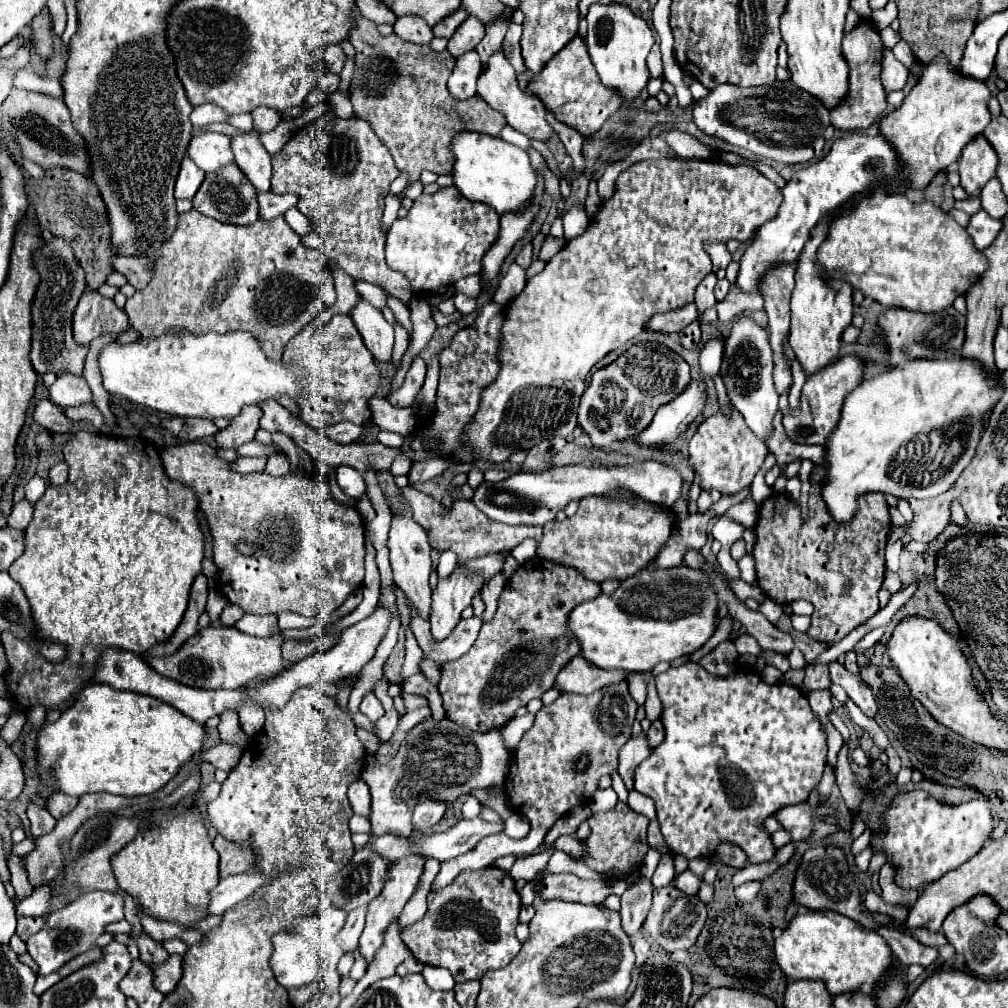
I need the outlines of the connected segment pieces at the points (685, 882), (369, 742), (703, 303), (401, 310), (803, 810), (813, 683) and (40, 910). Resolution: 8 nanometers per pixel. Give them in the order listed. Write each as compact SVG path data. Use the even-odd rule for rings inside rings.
M686 869L686 871L682 871L680 875L676 875L676 879L674 879L674 887L676 889L680 889L682 893L688 893L688 895L696 895L696 891L698 891L698 887L700 887L700 877L696 877L690 869Z
M360 727L356 729L356 733L358 733L358 739L362 741L362 745L364 745L364 749L366 749L366 753L374 757L374 755L376 755L376 751L380 749L380 745L382 745L382 743L380 743L380 739L378 739L376 735L372 735L372 733L368 733L366 729L360 729Z
M710 273L710 275L706 275L706 277L702 279L702 283L696 287L696 299L694 299L694 303L698 305L698 313L714 307L716 297L714 297L712 291L714 291L716 281L718 281L718 279L716 279L716 273Z
M382 289L382 291L386 293L386 303L388 303L388 307L394 311L396 319L398 319L408 331L412 331L412 321L410 321L410 317L408 317L408 309L406 309L406 305L404 305L398 297L390 295L386 289Z
M798 803L798 805L786 805L784 809L778 809L774 817L782 825L782 829L792 835L792 841L804 841L814 829L812 817L822 817L826 813L832 813L832 807L818 807L814 811L810 809L808 803Z
M808 665L806 667L806 677L804 677L804 687L808 691L816 689L828 689L830 677L828 677L828 667L826 665Z
M36 889L30 897L18 901L16 911L20 917L32 917L32 915L46 915L46 905L48 905L48 891L46 889Z

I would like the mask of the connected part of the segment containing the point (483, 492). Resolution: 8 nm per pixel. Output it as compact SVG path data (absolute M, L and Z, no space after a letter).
M656 461L648 463L632 463L622 467L582 467L582 465L568 465L562 469L550 469L544 473L514 473L500 483L482 481L474 489L474 505L486 513L490 519L508 523L508 525L540 525L544 527L548 521L556 517L560 509L566 507L572 499L582 499L586 495L602 495L614 487L628 487L634 493L642 495L648 501L674 505L680 497L682 489L682 475Z

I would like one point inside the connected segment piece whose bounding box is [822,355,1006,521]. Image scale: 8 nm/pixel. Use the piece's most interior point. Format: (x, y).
(900, 408)

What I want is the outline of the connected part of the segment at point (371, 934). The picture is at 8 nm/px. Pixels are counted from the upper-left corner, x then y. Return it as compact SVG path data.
M406 857L406 859L400 859L400 861L396 861L396 863L392 865L390 875L388 875L390 879L386 881L384 889L380 891L380 895L378 895L378 897L370 903L370 907L368 907L366 927L364 927L364 933L362 933L362 937L360 937L360 951L362 951L362 955L364 955L366 961L372 961L376 949L378 949L378 947L382 945L382 941L384 941L384 931L386 931L388 923L390 923L392 919L396 919L396 917L402 913L406 901L412 897L412 893L414 893L418 881L420 881L422 869L424 869L424 859L420 859L420 857Z

